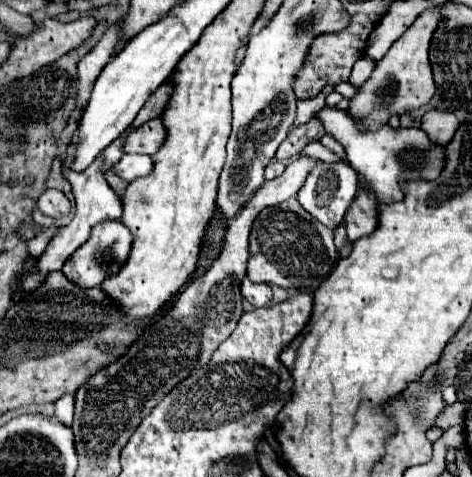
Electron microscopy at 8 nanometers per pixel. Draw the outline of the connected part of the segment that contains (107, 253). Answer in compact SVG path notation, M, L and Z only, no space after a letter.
M104 220L92 228L90 238L74 252L74 256L70 256L70 260L66 260L62 272L66 274L68 280L72 280L82 288L100 286L106 278L116 276L120 272L120 268L126 264L130 256L130 248L132 248L132 232L120 220Z

